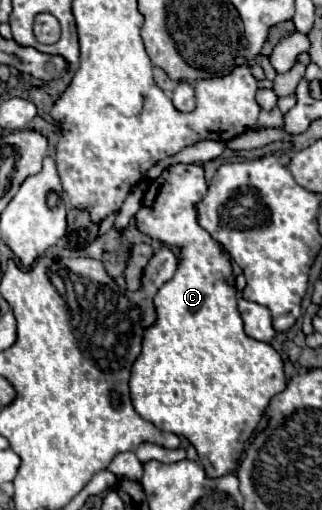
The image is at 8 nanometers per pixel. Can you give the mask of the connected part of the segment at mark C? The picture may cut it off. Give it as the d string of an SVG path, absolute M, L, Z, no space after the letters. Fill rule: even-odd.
M178 164L178 166L172 166L172 168L166 168L162 172L160 178L156 178L152 182L152 186L146 190L144 198L142 198L142 208L136 212L136 228L150 236L152 240L160 242L160 244L166 244L166 246L172 246L178 250L178 268L176 268L176 274L172 280L168 280L154 296L154 308L156 308L156 322L150 326L150 328L144 328L144 338L142 338L142 352L140 356L136 358L136 362L132 364L132 374L130 374L130 396L132 396L132 404L134 404L134 410L148 422L152 422L156 428L160 430L166 430L166 432L174 432L178 436L186 436L192 446L196 448L204 468L206 468L206 474L216 478L216 476L224 476L224 474L230 474L236 470L238 462L240 462L240 456L242 456L242 450L240 450L240 444L246 442L254 428L258 426L268 402L272 396L276 396L280 390L284 390L286 386L286 378L284 378L284 370L282 370L282 358L280 354L266 342L258 342L254 338L250 338L246 332L244 332L244 324L242 324L242 318L238 314L238 304L236 304L236 288L228 284L228 276L232 274L232 260L230 260L230 254L224 250L224 246L220 242L216 242L204 228L200 228L200 224L196 222L196 214L194 214L194 204L198 200L202 200L208 192L208 184L206 184L206 178L204 178L204 168L200 164Z

